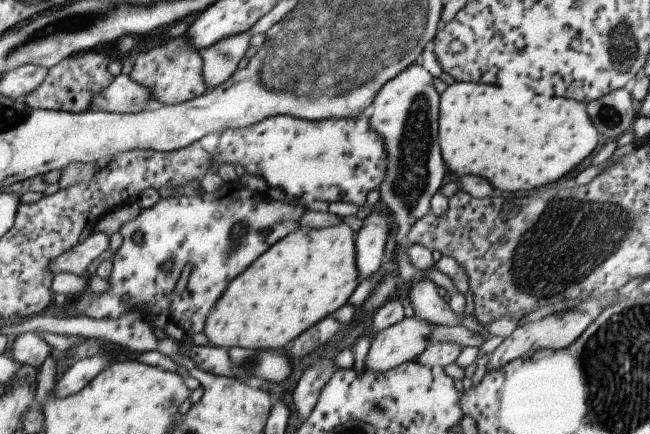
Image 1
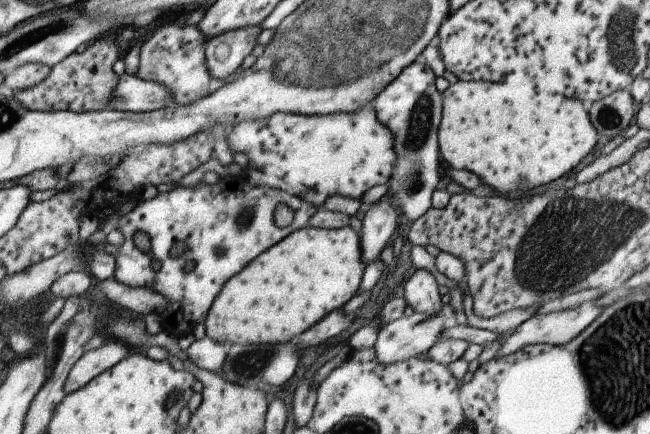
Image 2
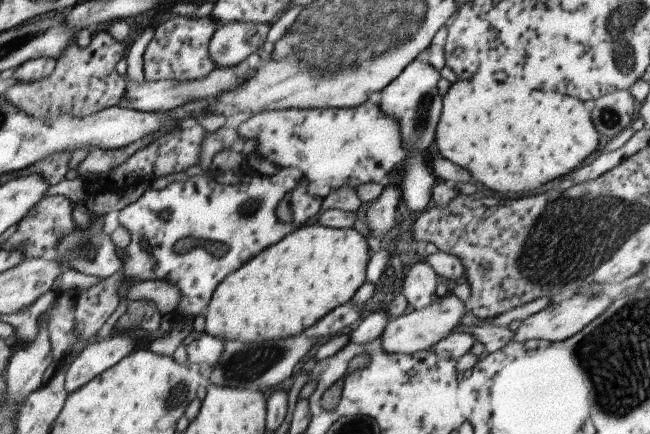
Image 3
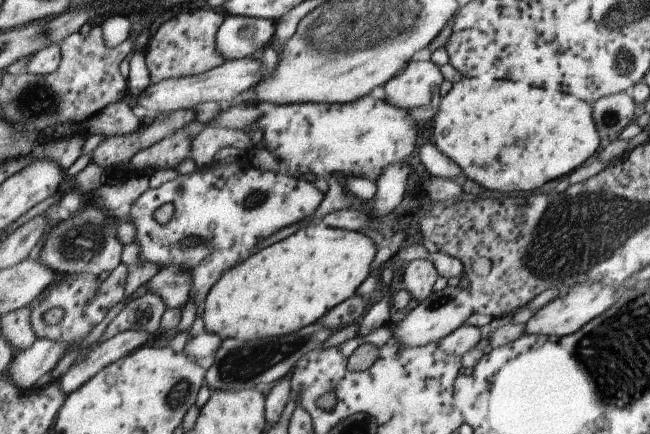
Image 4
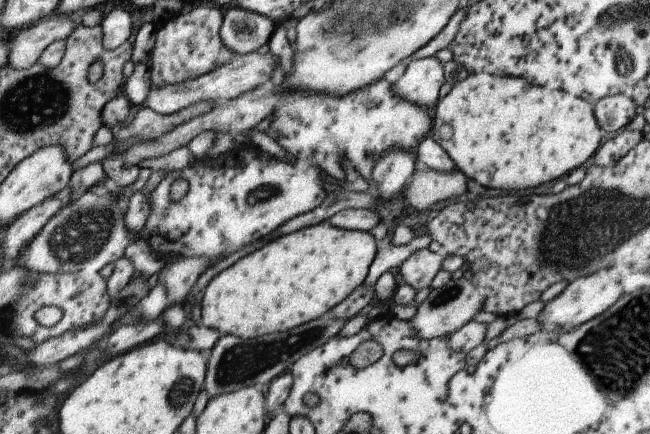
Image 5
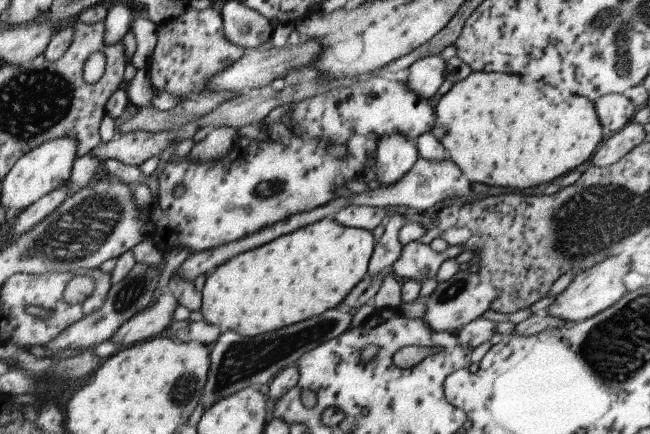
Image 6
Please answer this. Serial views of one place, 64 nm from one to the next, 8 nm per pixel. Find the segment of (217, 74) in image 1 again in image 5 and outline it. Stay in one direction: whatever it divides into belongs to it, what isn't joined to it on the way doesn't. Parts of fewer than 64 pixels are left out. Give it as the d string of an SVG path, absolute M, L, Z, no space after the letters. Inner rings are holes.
M236 5L225 14L222 40L233 52L249 54L269 44L276 27L277 22L272 18Z

